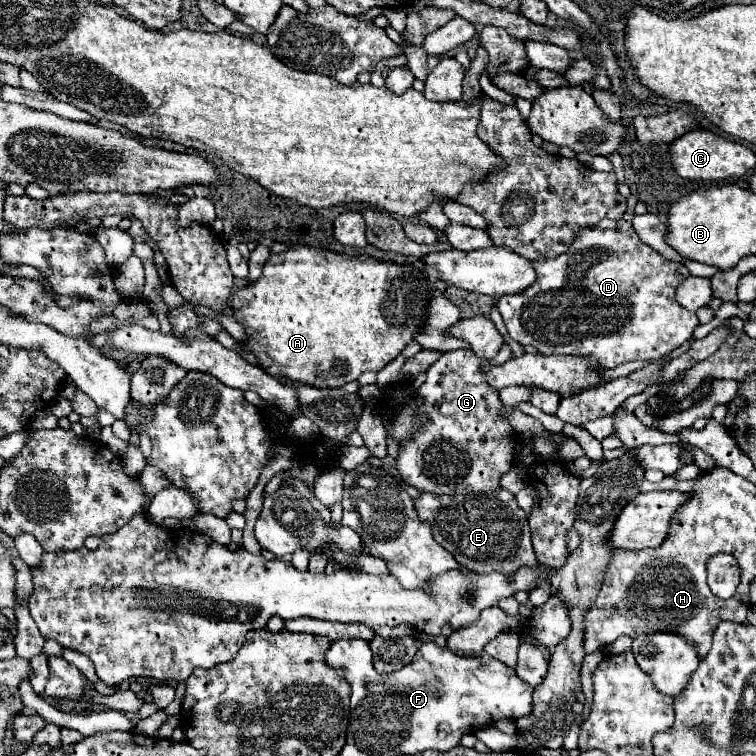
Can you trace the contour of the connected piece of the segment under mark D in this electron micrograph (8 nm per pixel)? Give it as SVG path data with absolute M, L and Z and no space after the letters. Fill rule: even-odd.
M604 218L592 228L584 228L570 244L568 252L552 260L534 260L536 280L524 292L500 296L496 302L508 334L534 346L540 354L584 356L592 368L616 368L630 360L658 360L682 346L698 326L698 316L674 300L676 286L690 274L684 264L660 256L656 250L636 240L636 232L626 220Z

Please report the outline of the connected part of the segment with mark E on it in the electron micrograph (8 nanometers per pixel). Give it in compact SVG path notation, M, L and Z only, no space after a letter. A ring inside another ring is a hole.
M460 492L460 494L418 494L414 508L420 520L428 522L434 538L456 558L458 564L476 572L500 572L512 580L512 572L522 566L538 564L530 542L526 512L516 504L512 492Z

